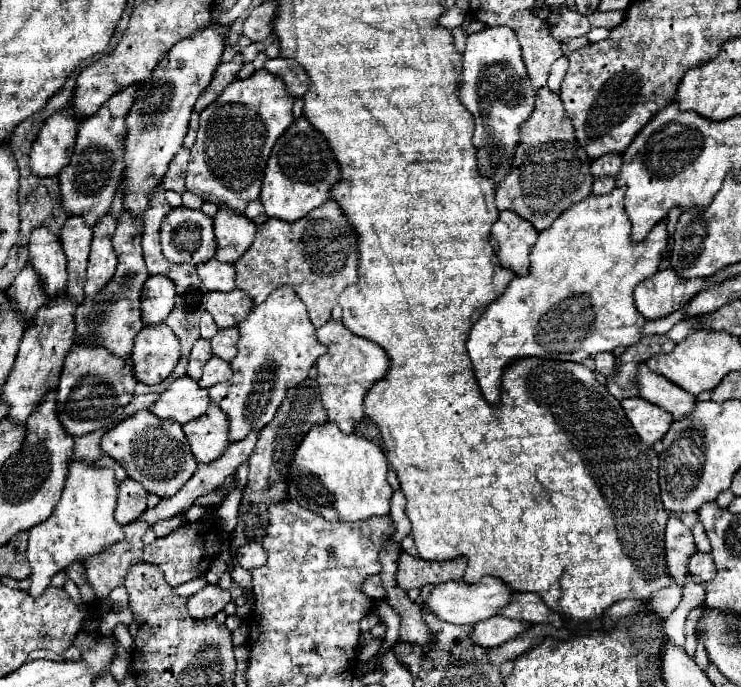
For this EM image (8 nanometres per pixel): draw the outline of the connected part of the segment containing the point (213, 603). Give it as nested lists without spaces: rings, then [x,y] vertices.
[[[204,586],[188,598],[188,612],[192,618],[212,618],[230,602],[230,592],[218,586]]]

